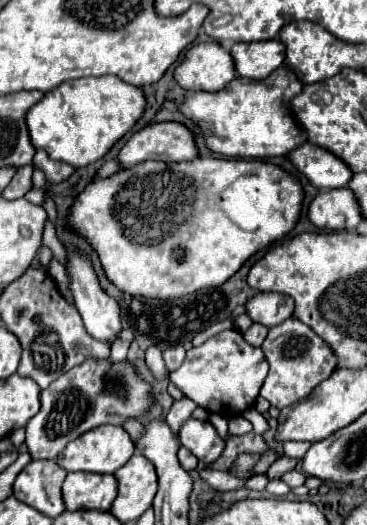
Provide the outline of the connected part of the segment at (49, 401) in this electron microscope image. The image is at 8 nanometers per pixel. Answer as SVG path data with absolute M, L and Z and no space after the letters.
M110 357L106 359L88 359L86 363L80 363L78 367L70 369L66 375L60 375L54 383L50 383L48 389L40 393L42 407L40 411L28 421L26 425L26 445L32 455L32 459L56 459L56 455L76 437L82 433L100 427L100 425L124 425L126 419L136 419L138 415L148 415L150 409L156 405L154 389L152 385L142 379L136 365L132 361L120 361L112 363Z

